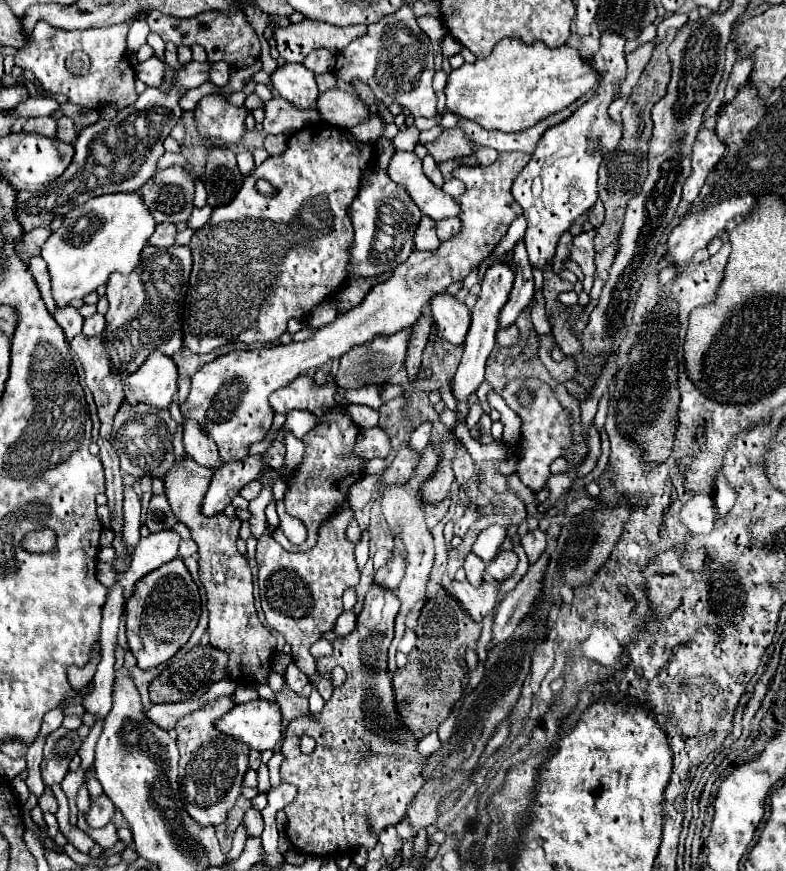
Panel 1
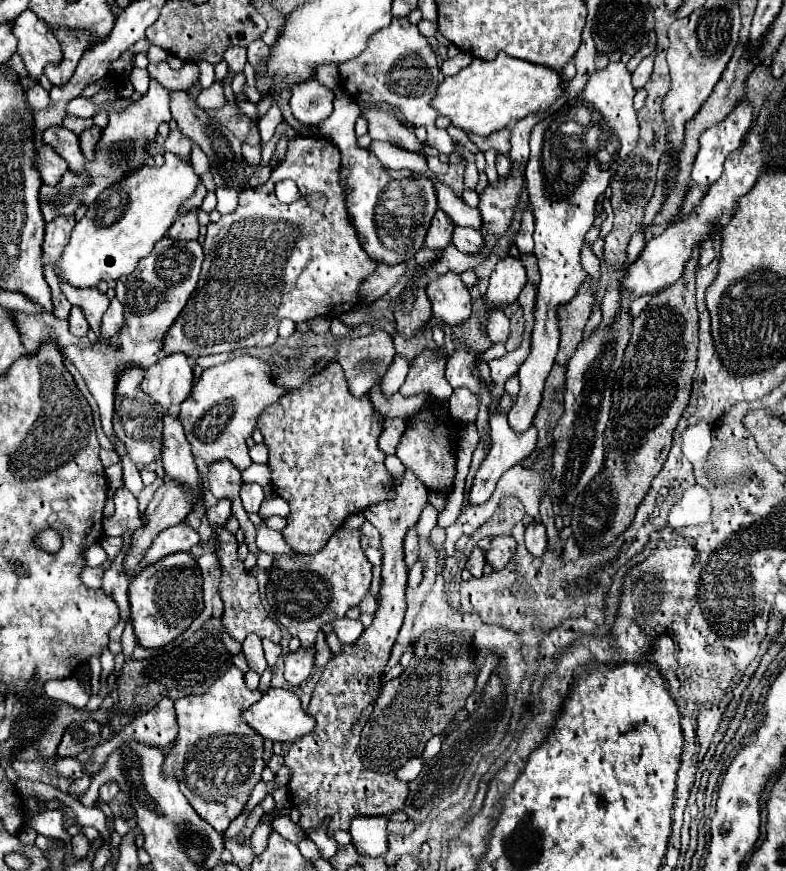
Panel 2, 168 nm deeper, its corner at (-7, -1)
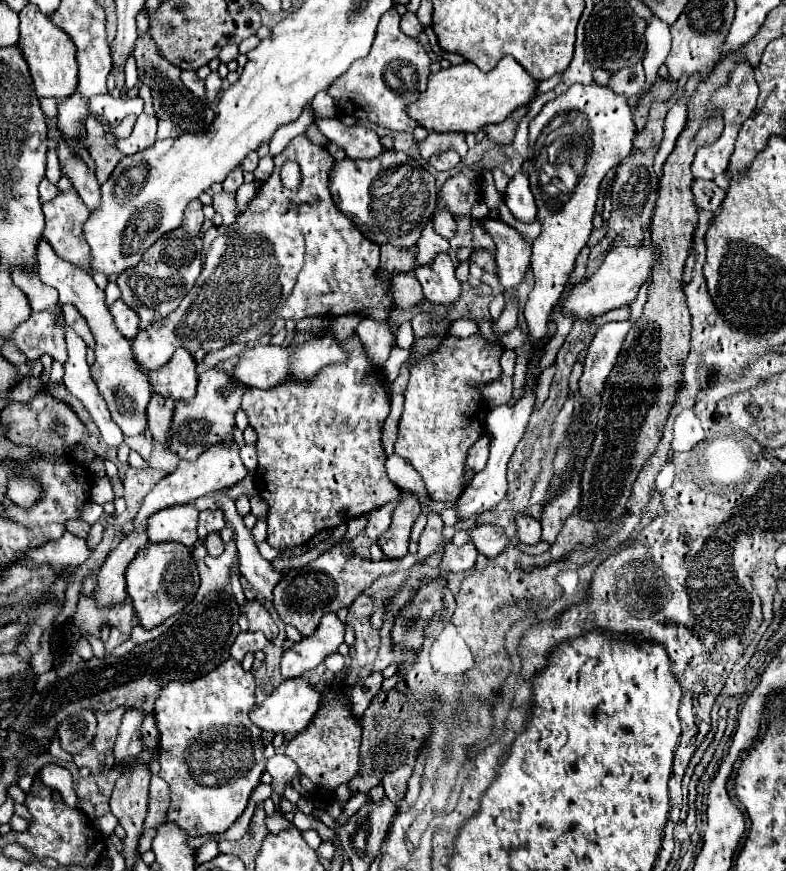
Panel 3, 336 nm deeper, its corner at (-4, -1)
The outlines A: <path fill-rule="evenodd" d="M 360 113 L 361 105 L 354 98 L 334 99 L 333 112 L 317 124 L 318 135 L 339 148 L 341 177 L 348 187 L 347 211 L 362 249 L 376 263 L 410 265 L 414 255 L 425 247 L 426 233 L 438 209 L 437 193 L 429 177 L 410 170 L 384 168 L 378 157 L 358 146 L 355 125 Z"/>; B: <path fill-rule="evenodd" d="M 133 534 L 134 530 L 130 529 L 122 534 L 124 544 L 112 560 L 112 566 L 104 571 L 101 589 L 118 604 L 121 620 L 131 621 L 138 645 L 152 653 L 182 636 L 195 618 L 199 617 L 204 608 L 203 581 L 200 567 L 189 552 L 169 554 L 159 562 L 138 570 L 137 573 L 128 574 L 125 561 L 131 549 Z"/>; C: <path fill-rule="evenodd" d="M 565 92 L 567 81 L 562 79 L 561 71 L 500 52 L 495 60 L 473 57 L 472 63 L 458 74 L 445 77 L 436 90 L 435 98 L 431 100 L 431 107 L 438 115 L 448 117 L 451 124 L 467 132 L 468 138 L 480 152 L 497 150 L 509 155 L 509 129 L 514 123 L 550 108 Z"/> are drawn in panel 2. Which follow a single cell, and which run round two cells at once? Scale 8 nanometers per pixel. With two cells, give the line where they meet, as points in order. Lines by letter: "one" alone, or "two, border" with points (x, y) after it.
A: one
B: two, border (132, 574), (127, 587), (129, 618), (131, 620)
C: two, border (508, 129), (498, 129), (487, 135), (475, 134), (472, 131), (468, 133)

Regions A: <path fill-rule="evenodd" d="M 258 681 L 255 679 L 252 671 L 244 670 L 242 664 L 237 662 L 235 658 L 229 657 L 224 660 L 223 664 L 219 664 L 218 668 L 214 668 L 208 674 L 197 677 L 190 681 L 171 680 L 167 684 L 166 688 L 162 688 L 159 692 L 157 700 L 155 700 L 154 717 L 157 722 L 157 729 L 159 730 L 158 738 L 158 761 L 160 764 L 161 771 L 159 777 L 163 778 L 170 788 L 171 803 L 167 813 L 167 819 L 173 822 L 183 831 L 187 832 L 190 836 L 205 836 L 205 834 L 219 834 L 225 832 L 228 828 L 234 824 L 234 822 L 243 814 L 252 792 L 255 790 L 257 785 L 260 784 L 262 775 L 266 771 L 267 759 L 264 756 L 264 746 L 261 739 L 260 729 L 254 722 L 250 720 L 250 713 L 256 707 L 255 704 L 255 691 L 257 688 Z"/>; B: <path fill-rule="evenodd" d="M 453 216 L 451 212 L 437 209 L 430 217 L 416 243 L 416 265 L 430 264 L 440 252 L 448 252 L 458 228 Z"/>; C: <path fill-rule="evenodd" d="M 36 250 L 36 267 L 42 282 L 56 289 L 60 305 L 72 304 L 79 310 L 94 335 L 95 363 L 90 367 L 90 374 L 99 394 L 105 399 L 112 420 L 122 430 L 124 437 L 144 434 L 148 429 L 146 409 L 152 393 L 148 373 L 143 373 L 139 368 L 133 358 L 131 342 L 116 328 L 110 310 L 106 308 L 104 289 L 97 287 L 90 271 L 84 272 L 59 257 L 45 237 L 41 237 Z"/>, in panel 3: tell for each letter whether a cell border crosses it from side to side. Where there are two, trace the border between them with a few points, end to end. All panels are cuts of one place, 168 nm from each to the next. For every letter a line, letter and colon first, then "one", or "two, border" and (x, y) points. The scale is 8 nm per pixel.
A: one
B: two, border (433, 216), (433, 228), (449, 241)
C: one

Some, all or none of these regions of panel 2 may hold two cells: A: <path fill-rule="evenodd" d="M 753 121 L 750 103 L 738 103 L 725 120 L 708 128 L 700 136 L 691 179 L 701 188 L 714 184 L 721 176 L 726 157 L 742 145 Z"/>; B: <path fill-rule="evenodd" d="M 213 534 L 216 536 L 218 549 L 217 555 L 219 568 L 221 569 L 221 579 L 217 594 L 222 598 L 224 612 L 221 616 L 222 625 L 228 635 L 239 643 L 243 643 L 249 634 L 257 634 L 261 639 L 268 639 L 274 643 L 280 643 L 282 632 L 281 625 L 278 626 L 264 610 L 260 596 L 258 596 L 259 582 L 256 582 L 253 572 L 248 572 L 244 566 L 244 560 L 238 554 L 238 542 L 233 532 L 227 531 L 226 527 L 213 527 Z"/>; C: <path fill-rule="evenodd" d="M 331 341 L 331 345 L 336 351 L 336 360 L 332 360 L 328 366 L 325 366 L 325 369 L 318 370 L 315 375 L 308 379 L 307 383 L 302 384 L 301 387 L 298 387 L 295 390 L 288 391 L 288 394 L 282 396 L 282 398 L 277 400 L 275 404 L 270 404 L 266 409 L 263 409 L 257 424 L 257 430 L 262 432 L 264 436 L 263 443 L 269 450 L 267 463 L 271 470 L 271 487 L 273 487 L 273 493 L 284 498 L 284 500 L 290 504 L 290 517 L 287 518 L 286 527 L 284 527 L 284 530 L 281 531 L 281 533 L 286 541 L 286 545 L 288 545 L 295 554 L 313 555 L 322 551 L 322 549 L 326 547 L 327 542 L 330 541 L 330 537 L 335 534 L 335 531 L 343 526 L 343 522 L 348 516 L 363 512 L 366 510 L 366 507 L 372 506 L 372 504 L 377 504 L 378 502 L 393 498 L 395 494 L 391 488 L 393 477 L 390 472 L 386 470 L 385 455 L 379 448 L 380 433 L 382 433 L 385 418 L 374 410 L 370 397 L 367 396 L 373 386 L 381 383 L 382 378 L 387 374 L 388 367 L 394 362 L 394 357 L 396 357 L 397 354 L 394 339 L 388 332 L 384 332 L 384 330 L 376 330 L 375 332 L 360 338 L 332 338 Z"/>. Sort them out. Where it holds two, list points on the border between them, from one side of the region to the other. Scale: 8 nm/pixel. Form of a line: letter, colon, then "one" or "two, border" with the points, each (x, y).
A: one
B: one
C: two, border (336, 359), (343, 371), (349, 392), (355, 397), (366, 396)

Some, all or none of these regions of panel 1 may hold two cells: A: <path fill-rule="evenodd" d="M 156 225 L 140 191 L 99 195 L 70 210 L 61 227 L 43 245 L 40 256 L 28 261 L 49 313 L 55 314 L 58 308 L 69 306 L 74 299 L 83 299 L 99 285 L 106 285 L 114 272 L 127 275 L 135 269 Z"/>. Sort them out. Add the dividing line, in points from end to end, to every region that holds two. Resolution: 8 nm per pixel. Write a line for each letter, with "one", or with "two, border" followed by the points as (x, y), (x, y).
A: two, border (40, 255), (46, 264), (50, 277), (51, 294), (58, 307)

